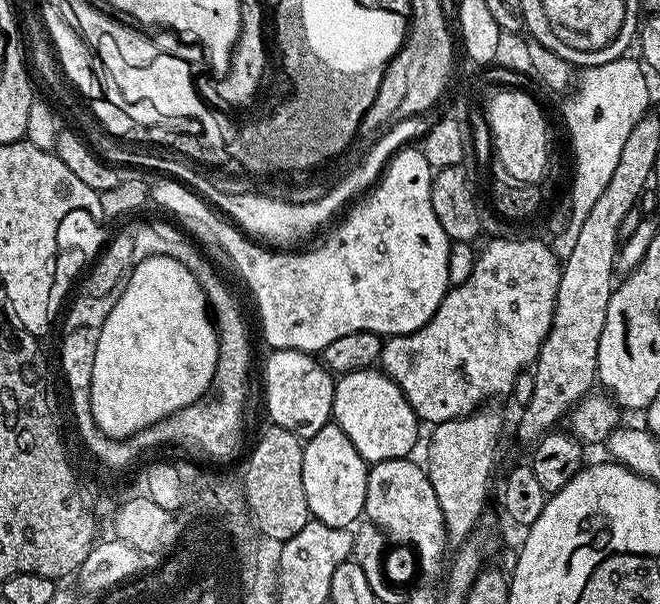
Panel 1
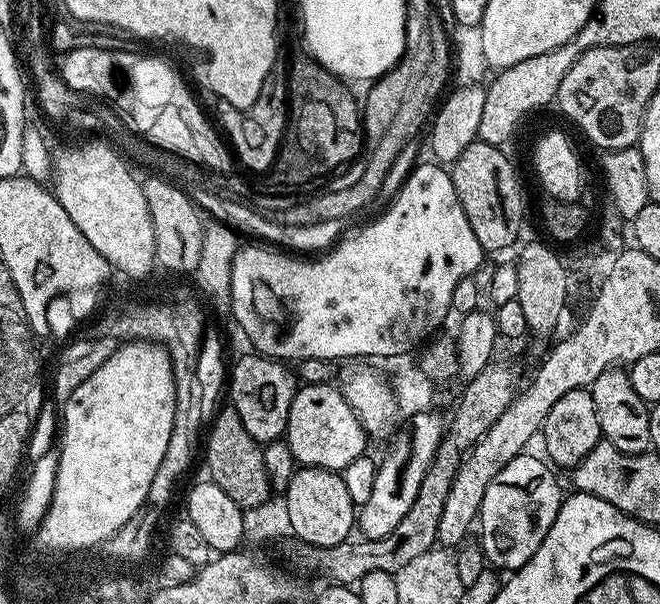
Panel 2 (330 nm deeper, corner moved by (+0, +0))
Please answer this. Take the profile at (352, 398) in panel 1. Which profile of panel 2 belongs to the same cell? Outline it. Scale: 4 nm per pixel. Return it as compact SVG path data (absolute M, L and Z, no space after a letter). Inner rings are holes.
M335 383L327 384L304 384L297 387L296 397L290 406L290 418L288 419L288 431L286 442L294 454L297 465L310 468L331 468L342 470L354 462L354 458L365 455L364 448L370 443L369 437L360 424L360 419L356 417L356 411L346 402L343 391L339 387L335 388Z

